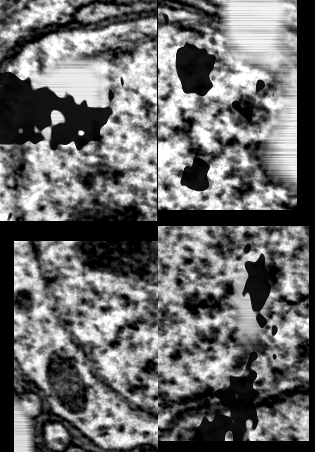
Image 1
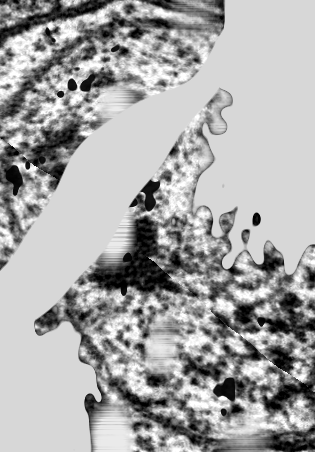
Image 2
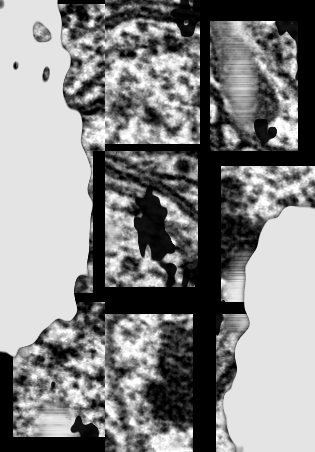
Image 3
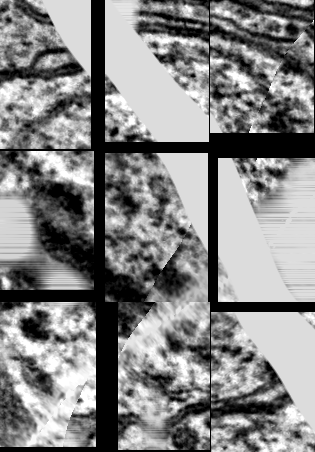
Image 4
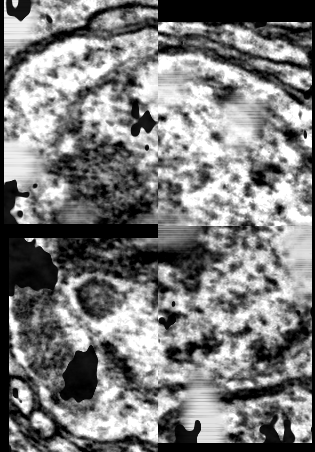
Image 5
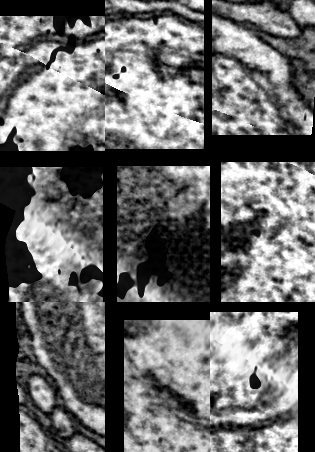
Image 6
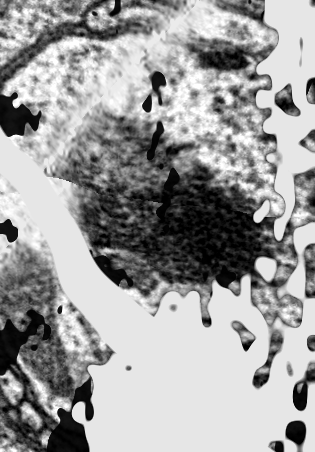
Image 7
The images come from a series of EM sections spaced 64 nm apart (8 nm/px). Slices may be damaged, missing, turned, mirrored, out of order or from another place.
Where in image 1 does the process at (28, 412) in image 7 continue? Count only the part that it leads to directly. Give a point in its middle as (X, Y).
(56, 437)

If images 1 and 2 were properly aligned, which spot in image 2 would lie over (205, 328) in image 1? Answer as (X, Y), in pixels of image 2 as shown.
(245, 371)

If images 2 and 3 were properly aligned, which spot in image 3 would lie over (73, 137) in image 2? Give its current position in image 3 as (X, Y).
(226, 188)

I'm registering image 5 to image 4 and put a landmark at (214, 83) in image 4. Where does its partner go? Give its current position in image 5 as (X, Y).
(213, 109)

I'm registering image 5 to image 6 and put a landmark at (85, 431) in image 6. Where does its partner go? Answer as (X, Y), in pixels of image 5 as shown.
(63, 430)

